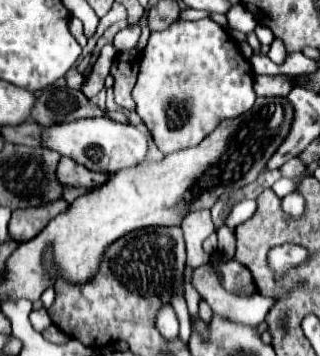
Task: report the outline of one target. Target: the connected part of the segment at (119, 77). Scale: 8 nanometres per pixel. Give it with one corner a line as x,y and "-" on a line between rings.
113,63
113,67
111,67
111,75
115,77
115,85
113,85
115,103
129,111
135,109
131,91
136,83
138,72
139,63

